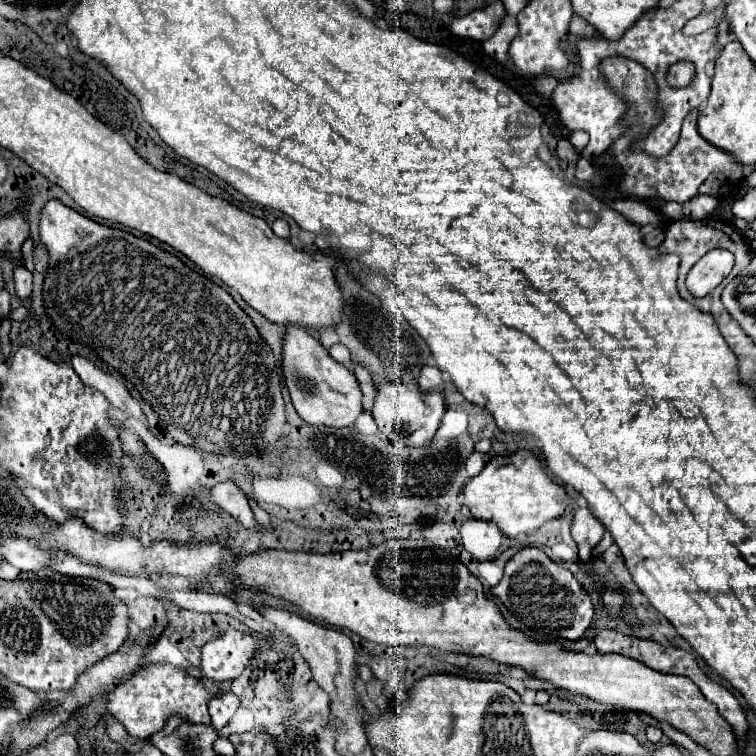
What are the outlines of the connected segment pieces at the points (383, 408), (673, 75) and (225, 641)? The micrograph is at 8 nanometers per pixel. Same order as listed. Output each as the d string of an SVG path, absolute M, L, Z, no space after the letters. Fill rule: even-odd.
M384 383L378 387L378 395L372 407L372 417L378 425L378 429L392 441L404 443L408 447L424 447L428 445L446 413L446 403L440 393L432 395L420 395L418 385L406 385L406 383Z
M680 61L680 63L674 63L666 75L668 79L668 85L670 87L688 87L696 77L696 67L690 63L690 61Z
M228 631L202 647L200 671L212 681L230 681L242 673L256 647L268 647L268 641L256 641L240 631Z

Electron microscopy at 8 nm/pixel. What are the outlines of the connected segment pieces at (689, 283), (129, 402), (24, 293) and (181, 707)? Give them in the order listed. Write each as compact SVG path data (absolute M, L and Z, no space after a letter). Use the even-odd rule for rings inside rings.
M726 249L708 251L686 277L686 287L694 297L706 297L712 293L732 271L734 255Z
M72 357L72 367L78 373L78 377L82 379L82 383L96 389L96 391L100 391L114 405L114 409L120 409L128 417L134 417L134 419L140 417L140 421L144 425L148 425L142 411L140 411L138 401L134 397L130 397L124 383L120 383L120 379L116 375L98 369L94 363L90 363L84 357Z
M14 261L14 283L20 299L26 299L32 293L32 273L20 261Z
M158 663L148 665L144 671L138 671L134 677L124 681L122 687L110 695L108 711L126 727L128 735L148 739L164 727L170 715L180 715L192 723L210 723L206 709L208 699L210 693L184 669L170 663Z

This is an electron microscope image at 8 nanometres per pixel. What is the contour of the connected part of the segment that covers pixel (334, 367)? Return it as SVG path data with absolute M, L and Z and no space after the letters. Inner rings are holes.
M290 327L286 333L282 371L298 415L310 425L328 425L336 429L352 427L358 415L364 411L362 391L354 373L348 367L336 363L318 343L318 339L314 339L302 327Z

